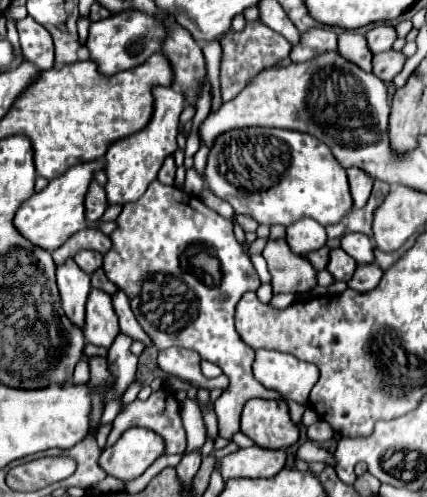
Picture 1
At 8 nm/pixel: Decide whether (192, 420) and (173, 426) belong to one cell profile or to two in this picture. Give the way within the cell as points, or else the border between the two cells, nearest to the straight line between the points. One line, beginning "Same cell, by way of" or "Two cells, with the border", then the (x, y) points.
Two cells, with the border (182, 404), (182, 420), (187, 436), (187, 446), (185, 452), (182, 454)

